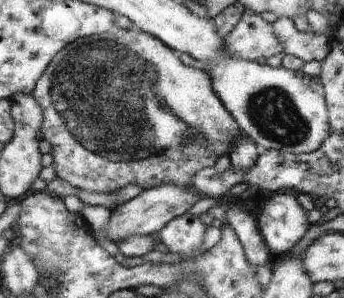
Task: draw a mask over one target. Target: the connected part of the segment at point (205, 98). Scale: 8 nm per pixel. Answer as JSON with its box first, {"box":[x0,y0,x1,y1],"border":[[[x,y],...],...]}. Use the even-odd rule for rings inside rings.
{"box":[33,28,246,194],"border":[[[116,28],[110,33],[102,33],[101,35],[92,35],[78,39],[76,42],[70,43],[64,50],[61,50],[54,57],[54,60],[49,64],[49,68],[45,70],[43,77],[38,81],[37,88],[34,89],[33,95],[38,99],[39,105],[41,106],[45,116],[43,127],[41,128],[41,134],[42,138],[46,139],[52,145],[51,156],[53,157],[54,161],[51,165],[55,168],[59,178],[66,180],[66,182],[73,185],[74,187],[82,188],[88,192],[102,192],[102,194],[107,194],[107,192],[116,192],[116,190],[119,190],[123,186],[128,186],[128,184],[136,184],[141,186],[143,189],[149,189],[168,183],[180,185],[183,187],[192,187],[197,172],[200,172],[202,169],[208,167],[216,166],[216,160],[220,158],[220,155],[225,154],[228,156],[232,152],[232,149],[234,148],[237,140],[246,134],[242,132],[239,124],[237,123],[237,120],[233,117],[233,114],[229,113],[229,110],[225,107],[223,100],[217,95],[217,92],[213,87],[213,80],[210,78],[209,74],[201,69],[194,69],[184,66],[184,64],[180,62],[178,53],[179,52],[175,51],[174,49],[171,49],[165,42],[162,42],[162,39],[156,38],[156,36],[147,33],[142,29],[128,30]]]}

